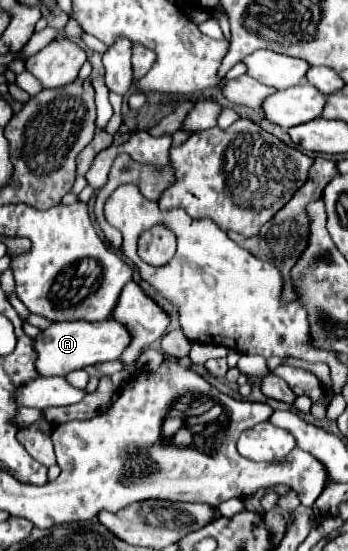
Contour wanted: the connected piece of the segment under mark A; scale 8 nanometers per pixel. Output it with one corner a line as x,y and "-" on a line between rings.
116,319
106,321
62,321
52,323
34,339
38,351
36,369
40,375
68,375
74,369
84,369
88,365
116,361
122,351
130,345
130,331

